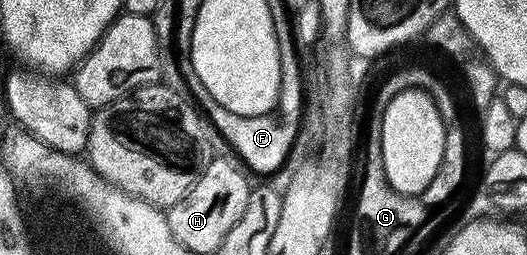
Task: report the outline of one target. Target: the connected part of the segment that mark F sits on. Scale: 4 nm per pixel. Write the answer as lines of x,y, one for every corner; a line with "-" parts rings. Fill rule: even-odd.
294,48
289,49
289,54
287,51
280,60
280,95
275,108
269,114
243,118
234,112
230,112
230,108
222,108
222,104
218,104
218,100
214,100
214,96
210,96
206,84
202,84
198,80
198,72
194,72
192,61
184,62
184,78
189,82
187,93
194,99
195,105
203,111
207,121
213,127
216,125
220,129
221,136
236,149
237,156
235,155
235,157
249,171
251,171
250,169
257,170
260,174
272,174
284,161
286,163
289,161
292,145
295,144
301,126
300,75
302,75
302,69
299,53

